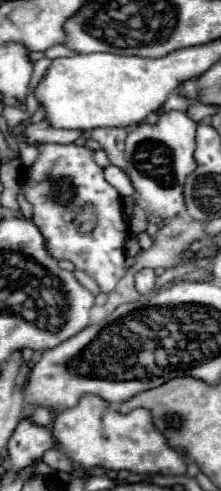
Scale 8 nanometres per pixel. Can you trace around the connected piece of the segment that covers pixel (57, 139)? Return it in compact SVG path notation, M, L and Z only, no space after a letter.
M48 120L34 122L26 128L26 142L28 144L72 144L82 136L82 130L60 130L54 128Z

